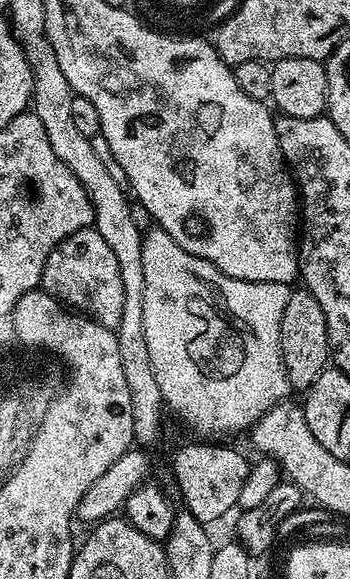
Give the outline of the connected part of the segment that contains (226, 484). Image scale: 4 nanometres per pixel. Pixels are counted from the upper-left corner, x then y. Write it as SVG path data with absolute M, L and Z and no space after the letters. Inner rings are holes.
M211 440L195 441L199 442L191 442L176 452L171 470L175 473L175 486L183 497L185 509L199 522L212 524L238 507L241 488L245 488L252 463L231 446L214 446Z

